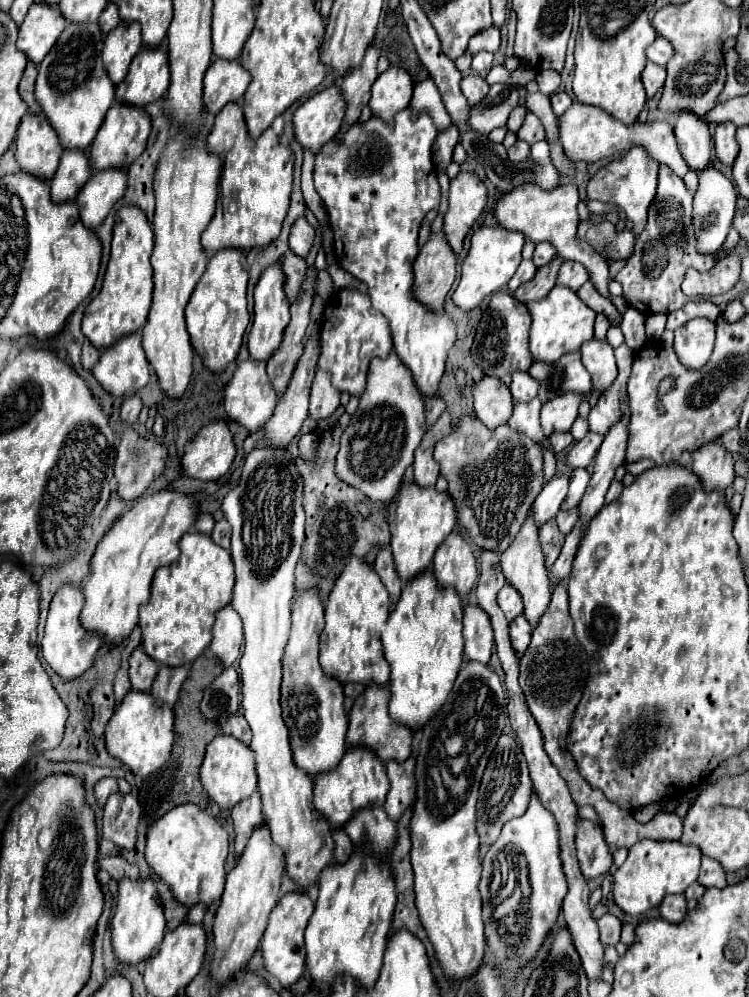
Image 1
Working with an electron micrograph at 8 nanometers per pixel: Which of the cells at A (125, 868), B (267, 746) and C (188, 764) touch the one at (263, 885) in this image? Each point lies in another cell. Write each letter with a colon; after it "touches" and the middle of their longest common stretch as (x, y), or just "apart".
A: apart
B: touches (277, 844)
C: apart

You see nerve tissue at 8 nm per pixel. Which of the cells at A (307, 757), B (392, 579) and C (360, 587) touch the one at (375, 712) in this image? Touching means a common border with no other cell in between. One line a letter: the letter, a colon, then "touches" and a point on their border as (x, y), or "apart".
A: touches (346, 731)
B: apart
C: touches (376, 683)

